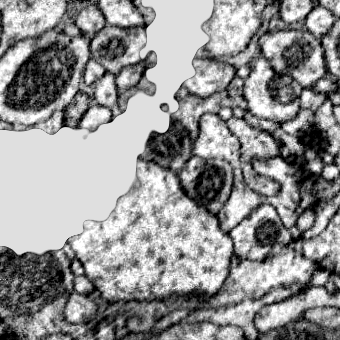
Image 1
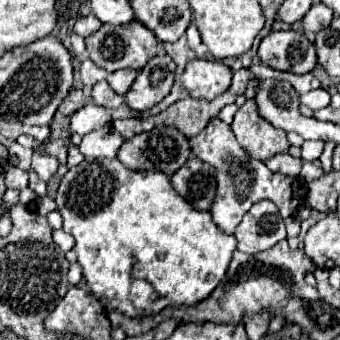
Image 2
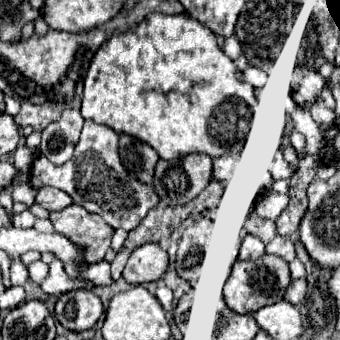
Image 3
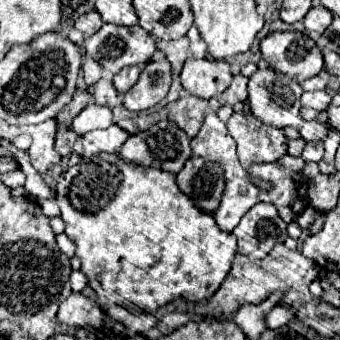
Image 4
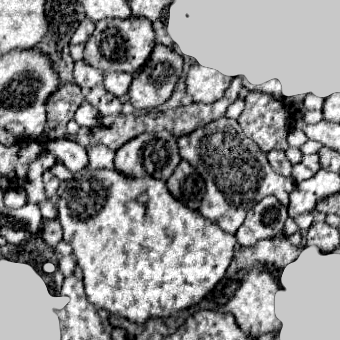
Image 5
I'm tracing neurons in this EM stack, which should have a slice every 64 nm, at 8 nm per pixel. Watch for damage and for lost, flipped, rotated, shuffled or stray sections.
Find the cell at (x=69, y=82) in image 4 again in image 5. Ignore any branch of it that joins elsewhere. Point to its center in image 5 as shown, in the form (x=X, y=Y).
(x=17, y=87)

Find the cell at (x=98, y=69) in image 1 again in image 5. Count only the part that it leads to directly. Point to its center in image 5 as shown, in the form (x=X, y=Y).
(x=87, y=77)

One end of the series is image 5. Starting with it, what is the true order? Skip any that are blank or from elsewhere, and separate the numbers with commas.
5, 3, 2, 4, 1

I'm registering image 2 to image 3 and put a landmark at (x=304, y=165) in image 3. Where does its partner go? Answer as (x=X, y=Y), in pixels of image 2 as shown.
(x=48, y=149)

